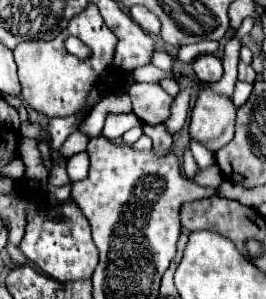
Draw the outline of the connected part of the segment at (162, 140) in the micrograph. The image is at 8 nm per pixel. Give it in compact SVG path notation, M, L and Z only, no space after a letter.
M144 124L142 126L144 134L148 134L152 138L152 148L158 152L158 154L166 154L172 146L172 134L168 132L168 128L164 124L158 124L158 126L148 126Z

